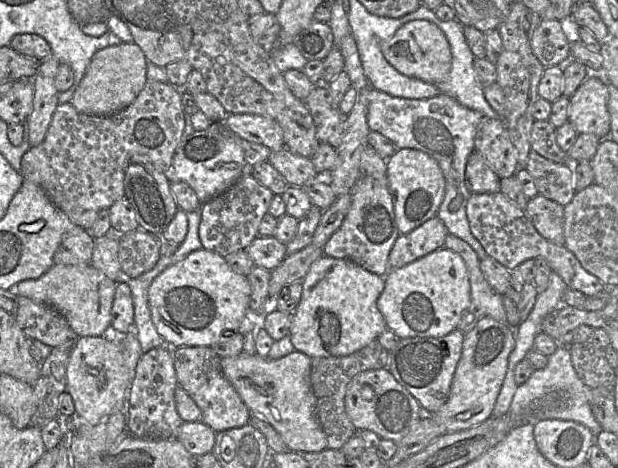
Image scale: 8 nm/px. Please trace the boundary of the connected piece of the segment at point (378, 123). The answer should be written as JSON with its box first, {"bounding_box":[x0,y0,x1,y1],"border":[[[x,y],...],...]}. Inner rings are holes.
{"bounding_box":[367,86,488,260],"border":[[[369,86],[367,113],[369,129],[388,138],[398,149],[417,149],[429,154],[438,162],[445,179],[445,193],[437,216],[444,222],[449,234],[467,242],[480,260],[486,257],[488,254],[469,227],[466,205],[471,193],[465,185],[467,159],[475,150],[475,133],[483,115],[443,93],[427,99],[408,99],[391,96]]]}

